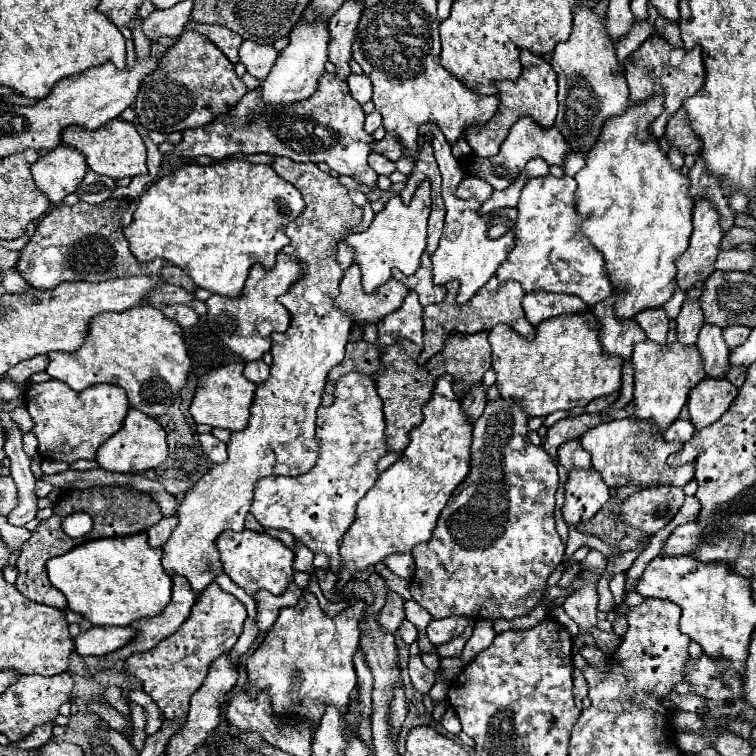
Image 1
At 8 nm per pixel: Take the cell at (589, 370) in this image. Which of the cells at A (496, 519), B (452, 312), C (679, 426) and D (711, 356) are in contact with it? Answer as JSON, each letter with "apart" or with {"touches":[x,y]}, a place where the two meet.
{"A":{"touches":[518,404]},"B":{"touches":[515,331]},"C":"apart","D":"apart"}

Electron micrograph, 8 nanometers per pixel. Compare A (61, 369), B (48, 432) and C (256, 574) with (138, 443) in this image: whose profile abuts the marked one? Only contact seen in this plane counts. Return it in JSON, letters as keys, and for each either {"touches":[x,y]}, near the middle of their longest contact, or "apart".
{"A":{"touches":[143,412]},"B":{"touches":[112,435]},"C":"apart"}

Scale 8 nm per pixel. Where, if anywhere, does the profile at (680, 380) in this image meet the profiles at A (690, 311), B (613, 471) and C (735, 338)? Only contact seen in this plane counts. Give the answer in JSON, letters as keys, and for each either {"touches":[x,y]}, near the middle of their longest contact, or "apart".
{"A":{"touches":[685,345]},"B":{"touches":[650,424]},"C":"apart"}

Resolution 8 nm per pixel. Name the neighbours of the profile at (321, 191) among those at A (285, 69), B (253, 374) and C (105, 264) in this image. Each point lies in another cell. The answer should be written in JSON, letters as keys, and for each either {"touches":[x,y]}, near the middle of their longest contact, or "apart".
{"A":"apart","B":{"touches":[267,378]},"C":"apart"}

